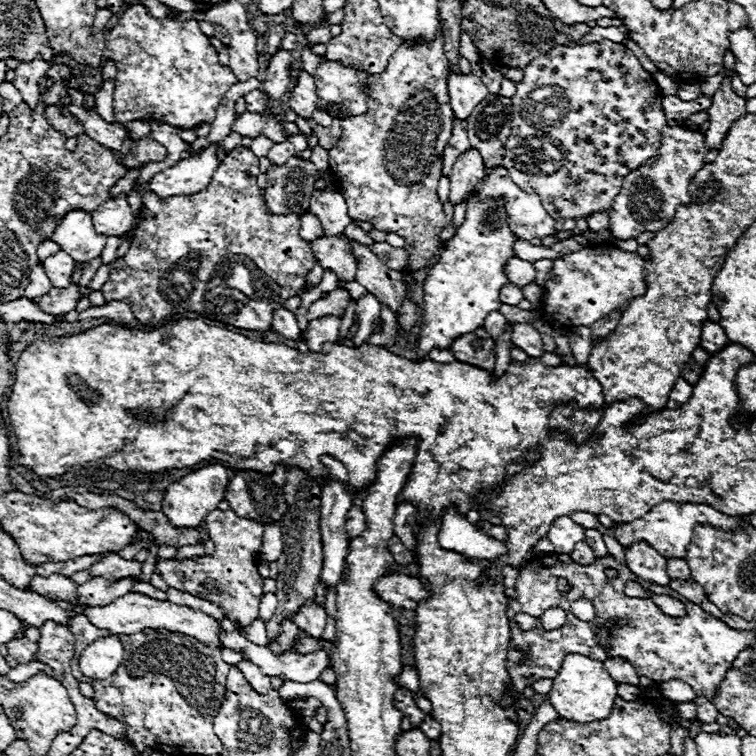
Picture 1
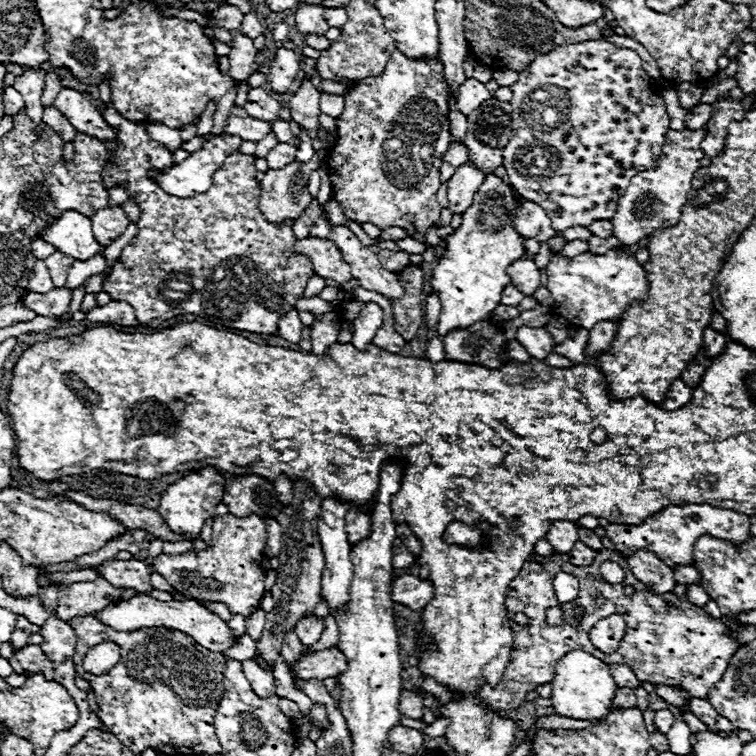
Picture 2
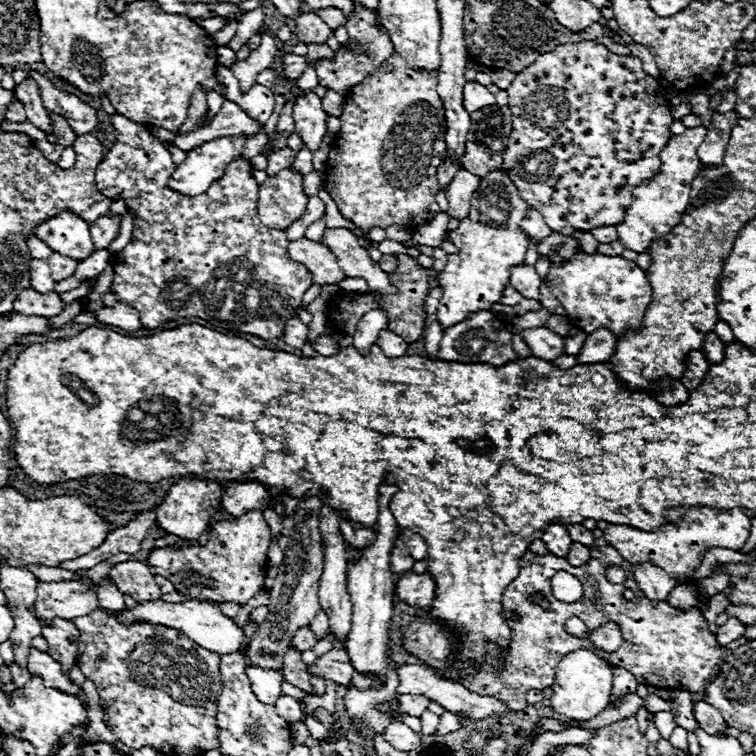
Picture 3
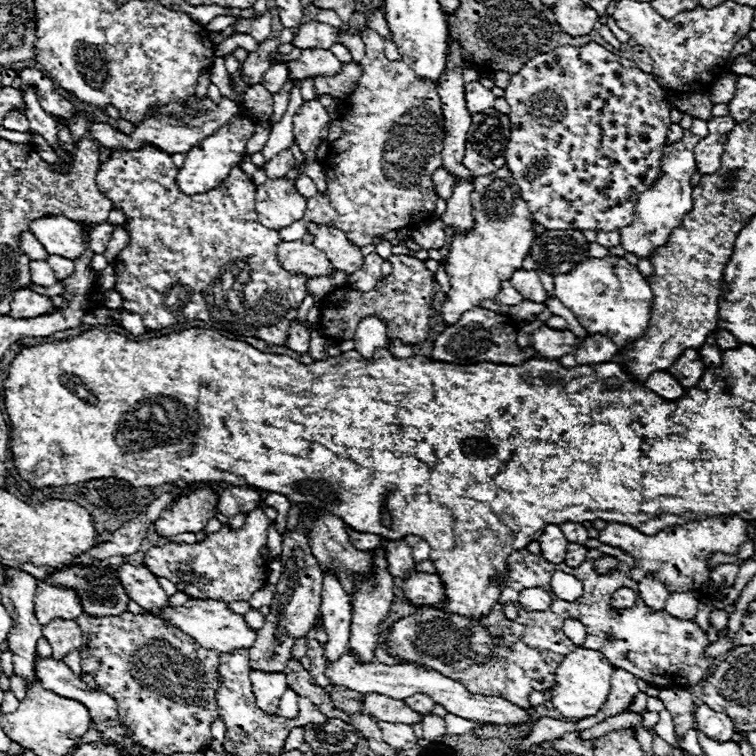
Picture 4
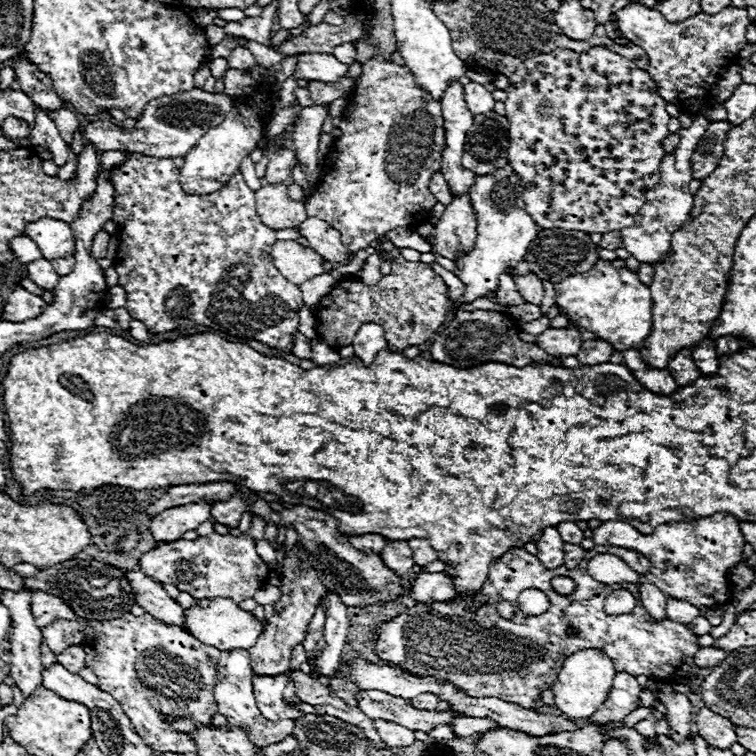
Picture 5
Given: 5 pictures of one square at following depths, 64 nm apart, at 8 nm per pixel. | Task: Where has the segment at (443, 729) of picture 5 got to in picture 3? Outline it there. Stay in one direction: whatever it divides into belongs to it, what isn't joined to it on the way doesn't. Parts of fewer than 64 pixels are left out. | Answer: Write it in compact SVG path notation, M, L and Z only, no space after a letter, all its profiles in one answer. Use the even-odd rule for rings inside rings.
M426 710L426 712L420 716L420 720L422 720L422 734L424 734L424 736L436 734L438 724L440 724L440 718L438 718L436 714L432 714L432 712Z

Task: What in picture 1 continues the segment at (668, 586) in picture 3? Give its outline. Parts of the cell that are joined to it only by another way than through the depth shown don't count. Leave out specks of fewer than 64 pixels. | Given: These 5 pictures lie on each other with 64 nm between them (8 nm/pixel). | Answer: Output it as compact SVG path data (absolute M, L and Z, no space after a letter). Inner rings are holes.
M644 542L632 544L626 550L626 564L642 580L654 582L658 586L670 584L670 576L666 574L666 560Z

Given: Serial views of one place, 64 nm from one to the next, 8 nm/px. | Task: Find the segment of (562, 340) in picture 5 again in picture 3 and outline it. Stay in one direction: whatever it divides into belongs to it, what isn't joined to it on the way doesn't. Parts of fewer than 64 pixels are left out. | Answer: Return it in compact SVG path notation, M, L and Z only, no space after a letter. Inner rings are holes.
M530 328L522 332L532 356L542 358L542 360L556 360L558 356L564 354L564 344L566 344L566 336L558 336L552 330L542 328Z

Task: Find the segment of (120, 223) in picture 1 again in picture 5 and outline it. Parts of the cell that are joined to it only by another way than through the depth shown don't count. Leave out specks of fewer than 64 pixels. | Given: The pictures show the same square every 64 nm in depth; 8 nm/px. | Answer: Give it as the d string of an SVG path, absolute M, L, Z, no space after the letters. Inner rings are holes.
M100 230L100 232L94 236L94 242L92 242L92 254L94 254L96 260L106 256L108 240L110 240L110 236L108 236L108 232L104 232L104 230Z

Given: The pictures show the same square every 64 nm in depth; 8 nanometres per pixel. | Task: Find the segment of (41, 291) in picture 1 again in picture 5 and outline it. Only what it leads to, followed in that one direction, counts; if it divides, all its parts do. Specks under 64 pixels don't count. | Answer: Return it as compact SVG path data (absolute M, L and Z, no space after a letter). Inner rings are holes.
M44 258L28 264L28 276L32 278L32 282L36 282L44 290L54 290L58 284L58 278L60 278L56 274L56 270L50 266L50 262Z

